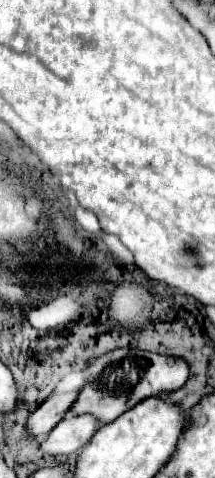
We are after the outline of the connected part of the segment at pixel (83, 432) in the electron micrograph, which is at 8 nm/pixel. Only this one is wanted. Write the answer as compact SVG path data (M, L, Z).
M68 415L64 417L42 443L42 451L50 455L70 455L80 451L92 435L98 431L100 421L92 415Z

